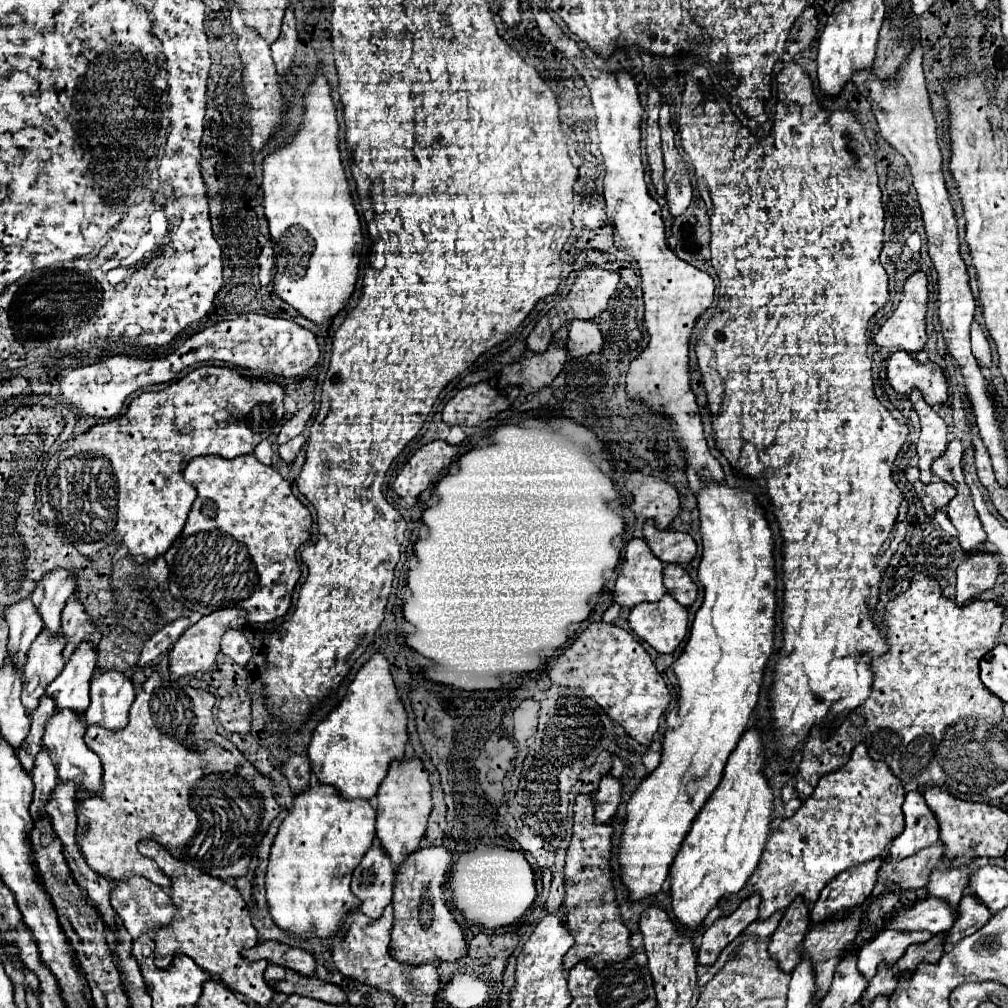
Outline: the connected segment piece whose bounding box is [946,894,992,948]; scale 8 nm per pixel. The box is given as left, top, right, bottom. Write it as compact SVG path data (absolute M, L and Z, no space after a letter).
M966 894L960 900L958 910L960 910L960 916L954 922L954 928L948 932L946 948L950 948L952 944L958 944L968 934L974 934L976 930L980 930L992 916L992 912L986 910L986 906L982 906L982 902L978 902L978 898L970 898L970 894Z

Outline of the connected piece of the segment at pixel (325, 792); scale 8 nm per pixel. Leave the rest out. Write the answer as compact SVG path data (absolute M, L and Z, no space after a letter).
M314 784L306 790L306 794L300 794L294 798L294 808L284 818L274 838L268 872L266 872L268 912L272 916L272 922L280 930L290 932L290 936L298 940L308 940L308 938L330 940L342 928L344 918L352 910L360 908L358 898L350 890L350 880L352 880L354 868L358 868L366 850L374 844L374 838L376 838L374 816L376 816L376 810L368 800L362 800L362 798L346 800L332 786L326 786L326 784Z

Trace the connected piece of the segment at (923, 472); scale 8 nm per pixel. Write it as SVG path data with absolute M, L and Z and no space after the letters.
M914 390L910 394L910 402L920 418L920 428L922 428L918 444L916 444L920 482L930 484L930 480L932 480L930 466L934 460L938 460L946 452L946 446L948 446L946 422L932 410L932 406L928 406L924 402L924 398L922 398L922 394L918 394L918 390Z

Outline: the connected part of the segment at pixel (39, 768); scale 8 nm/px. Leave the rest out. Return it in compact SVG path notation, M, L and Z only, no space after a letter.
M42 748L42 754L34 760L34 770L32 770L32 782L34 782L34 794L30 805L30 815L34 820L44 812L44 806L50 798L50 792L58 784L58 776L54 770L54 764L50 762L50 756L46 754L46 748Z

